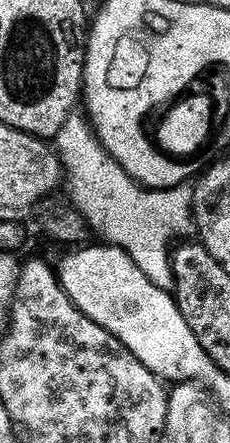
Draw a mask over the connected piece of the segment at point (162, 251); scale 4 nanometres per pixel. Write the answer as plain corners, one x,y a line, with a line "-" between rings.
77,110
69,115
63,126
59,126
55,151
61,159
67,188
69,184
68,199
83,214
90,229
96,235
98,232
102,241
124,248
155,286
172,289
171,245
178,238
188,237
185,235
195,228
193,188
188,183
178,184
175,188
144,188
135,183
123,166
107,154
105,147
97,141
93,125

